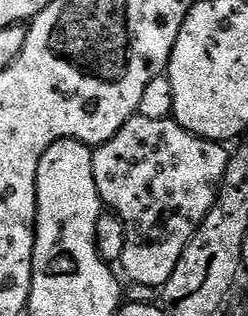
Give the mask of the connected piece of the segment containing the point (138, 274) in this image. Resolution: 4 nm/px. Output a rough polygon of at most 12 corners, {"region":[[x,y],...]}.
{"region":[[132,116],[92,153],[118,261],[160,290],[210,214],[230,152]]}

